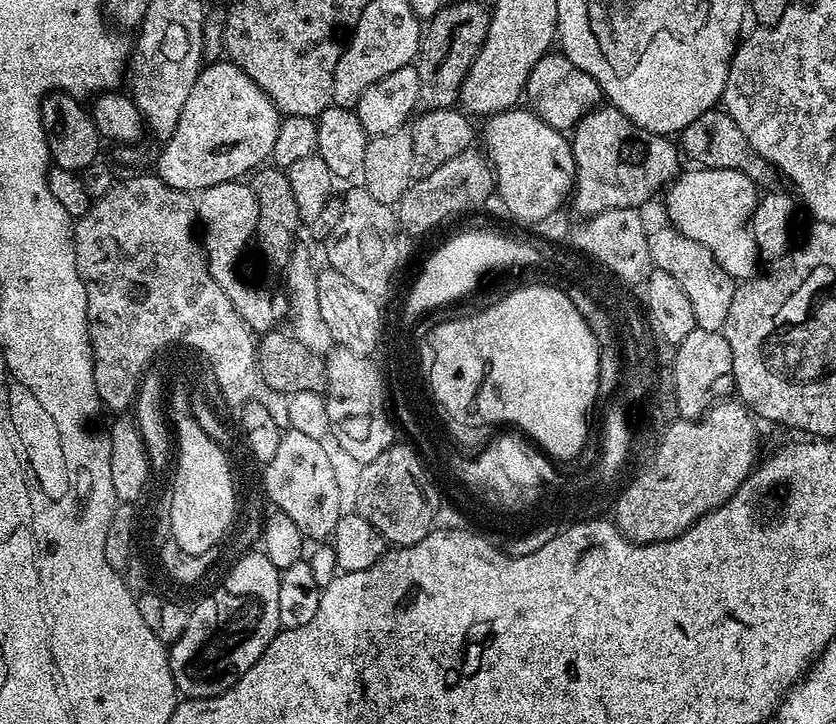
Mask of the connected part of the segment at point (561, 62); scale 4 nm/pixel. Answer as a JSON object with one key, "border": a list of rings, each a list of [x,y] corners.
{"border":[[[556,50],[549,51],[548,55],[540,59],[538,66],[530,70],[530,78],[526,82],[524,91],[531,111],[540,116],[542,122],[561,130],[575,128],[577,122],[602,100],[598,82],[594,82],[594,78],[590,78],[586,70],[578,70],[578,66],[570,62],[570,58],[566,58]]]}

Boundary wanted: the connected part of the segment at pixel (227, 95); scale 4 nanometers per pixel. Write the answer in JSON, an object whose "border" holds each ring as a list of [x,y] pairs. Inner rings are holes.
{"border":[[[220,58],[201,67],[180,119],[192,120],[192,136],[177,134],[165,143],[168,145],[156,160],[154,175],[174,190],[199,194],[210,186],[247,177],[261,167],[272,155],[282,117],[252,78],[231,60]]]}

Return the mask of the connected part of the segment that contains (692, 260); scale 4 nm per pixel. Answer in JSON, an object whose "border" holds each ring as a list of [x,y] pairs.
{"border":[[[674,226],[667,227],[660,228],[657,232],[655,229],[648,237],[653,265],[666,270],[666,274],[674,274],[674,278],[678,278],[678,286],[686,290],[694,306],[697,328],[723,332],[726,314],[730,314],[730,302],[734,302],[737,281],[733,280],[730,274],[726,274],[726,270],[722,270],[714,254],[706,250],[706,246],[694,242],[694,238],[686,238],[686,234],[682,234]]]}

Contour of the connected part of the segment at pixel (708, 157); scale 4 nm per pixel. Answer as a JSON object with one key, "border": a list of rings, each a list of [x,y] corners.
{"border":[[[719,107],[711,108],[706,114],[694,118],[694,122],[690,122],[690,126],[686,126],[678,134],[678,144],[683,155],[687,159],[689,156],[690,159],[696,160],[692,162],[697,165],[706,168],[738,170],[764,190],[775,189],[779,185],[776,183],[781,183],[780,173],[770,162],[762,158],[762,154],[754,150],[754,146],[750,146],[750,142],[746,142],[746,134],[742,134],[742,130],[738,130],[738,126],[728,117],[727,112]]]}

